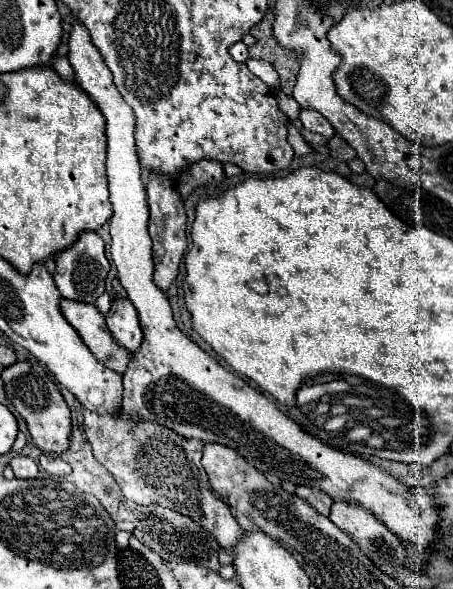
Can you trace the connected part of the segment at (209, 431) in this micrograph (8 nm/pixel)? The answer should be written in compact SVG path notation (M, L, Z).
M73 21L73 29L69 35L69 63L75 71L75 83L81 85L81 89L87 91L87 95L97 103L101 113L107 119L107 177L109 177L109 193L113 203L113 217L109 219L111 227L111 257L117 267L117 277L121 285L125 287L133 307L139 313L139 323L143 329L143 345L137 353L133 353L127 371L123 373L123 413L139 415L143 419L155 421L159 425L165 425L173 429L175 433L199 441L211 441L221 443L237 453L241 453L253 467L257 467L261 473L277 479L287 479L295 485L305 485L311 489L321 489L333 501L349 499L357 501L361 507L371 509L397 537L411 541L419 551L427 551L431 543L437 541L435 529L437 529L437 513L435 513L435 499L431 497L429 489L421 487L407 487L399 483L397 479L389 477L385 471L375 467L373 463L355 457L351 453L343 453L339 449L333 449L319 439L307 435L295 421L291 421L287 415L283 415L273 401L269 401L263 393L249 387L241 377L225 371L211 355L207 355L201 347L197 347L183 331L177 327L169 301L161 293L161 289L153 283L153 261L151 261L151 237L147 233L147 221L149 221L149 207L147 207L147 193L143 183L143 169L139 165L139 155L135 147L135 117L133 109L125 105L125 99L113 85L113 77L109 69L105 69L105 61L101 61L101 53L93 49L93 43L89 41L89 33L85 33L85 27L81 27L81 21Z

